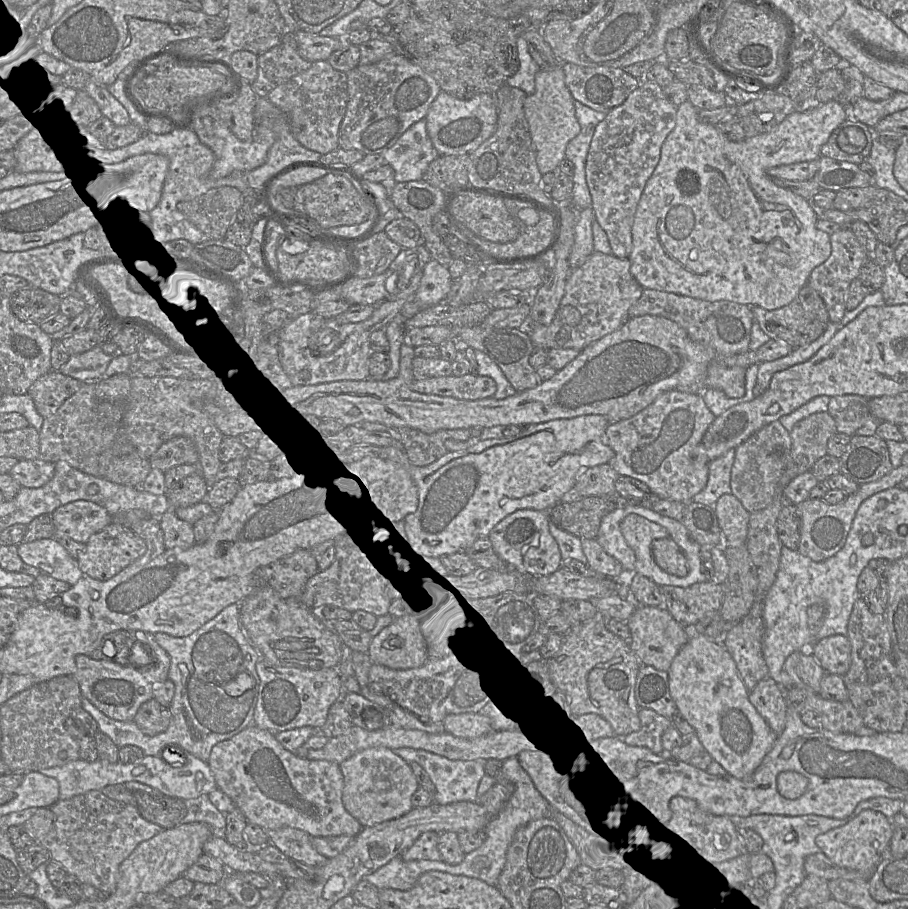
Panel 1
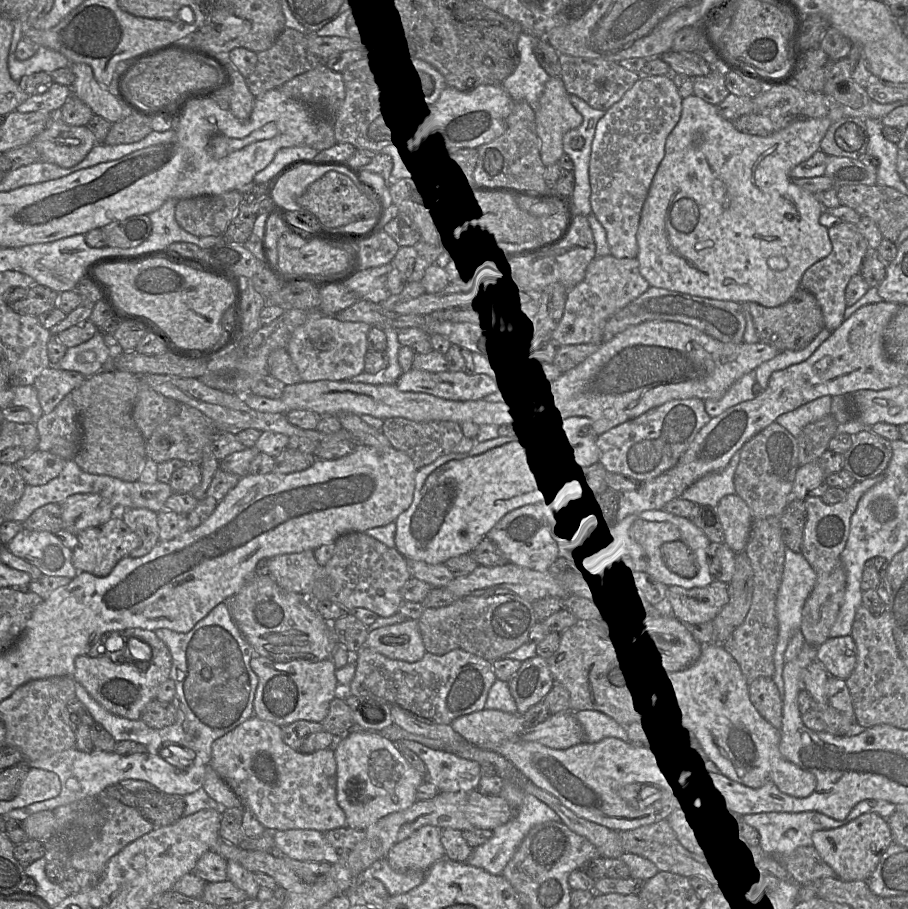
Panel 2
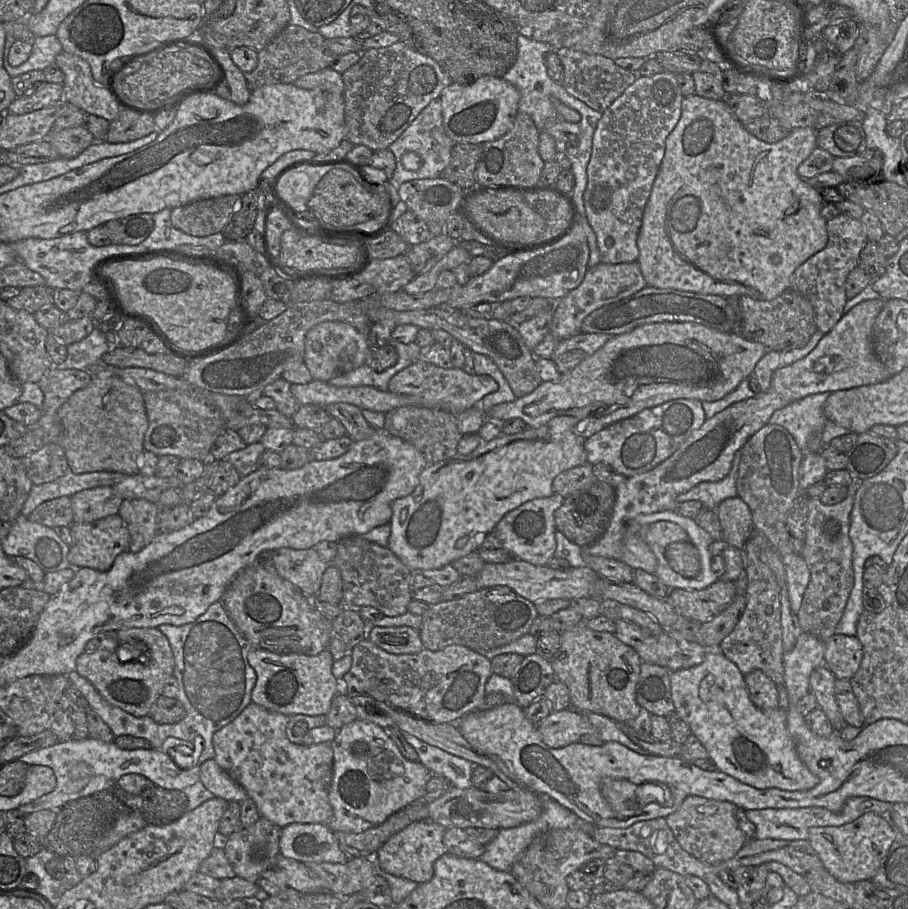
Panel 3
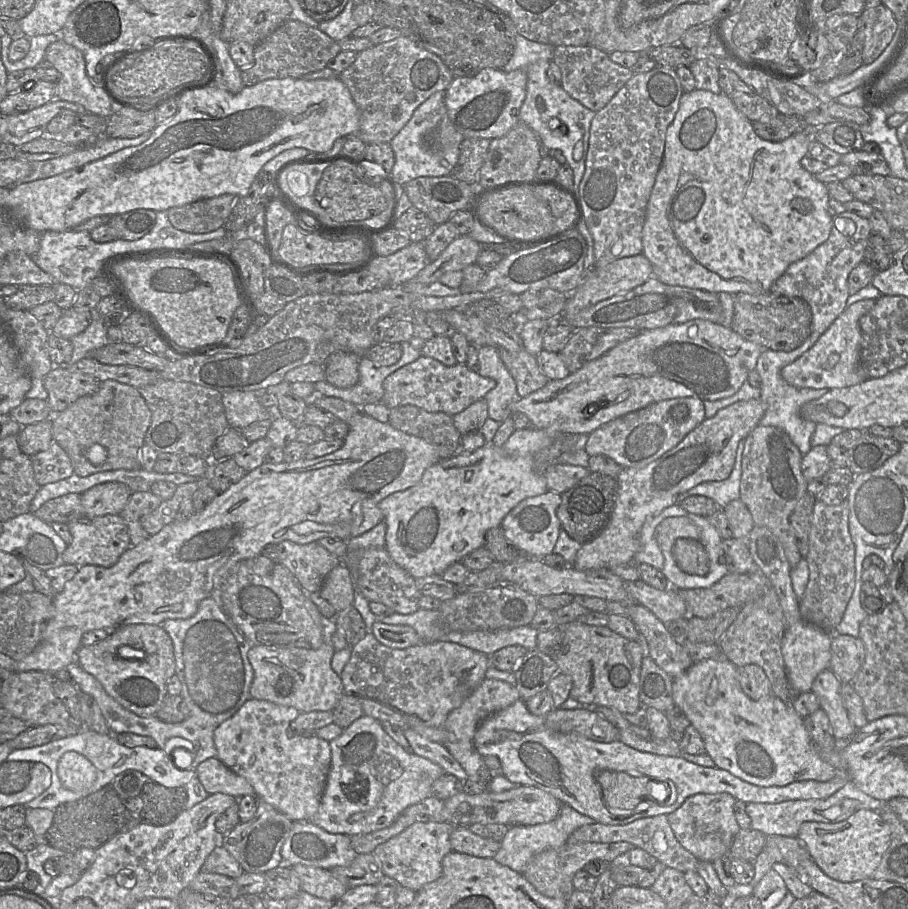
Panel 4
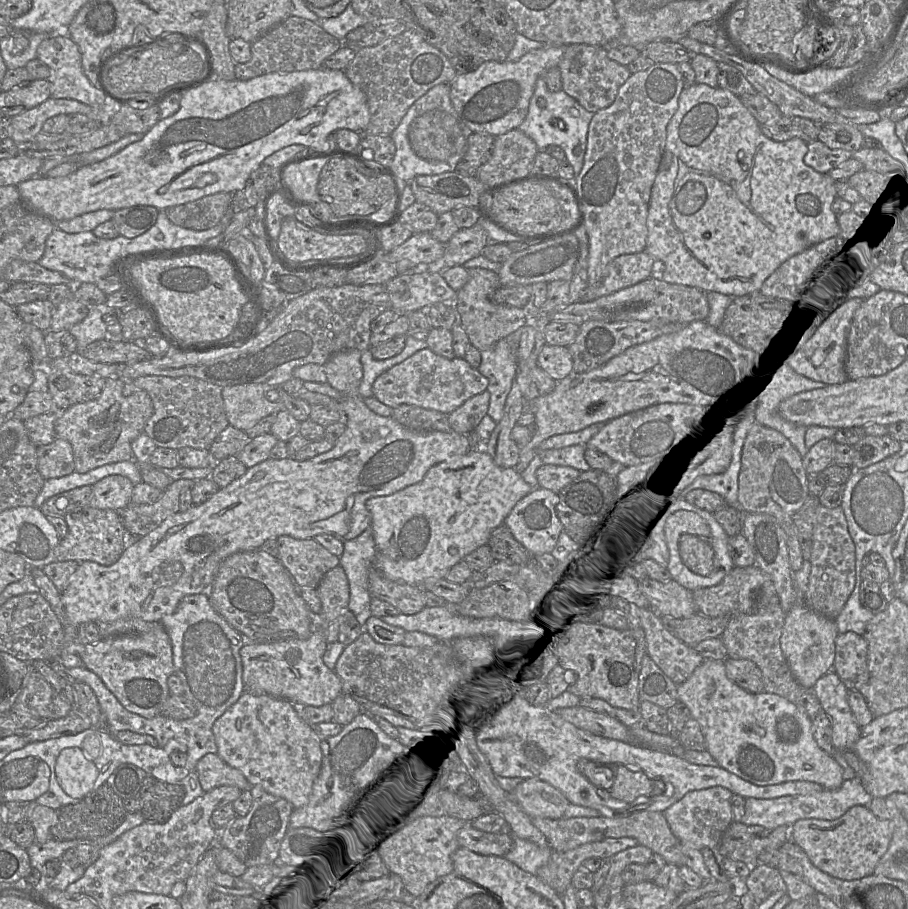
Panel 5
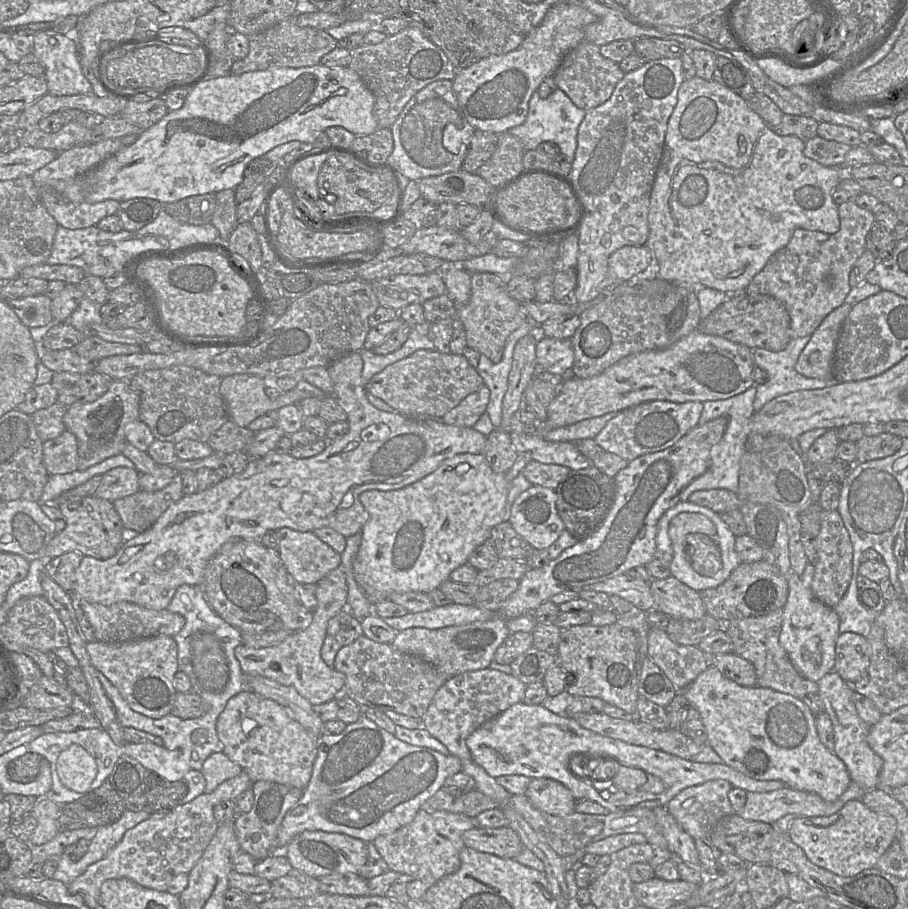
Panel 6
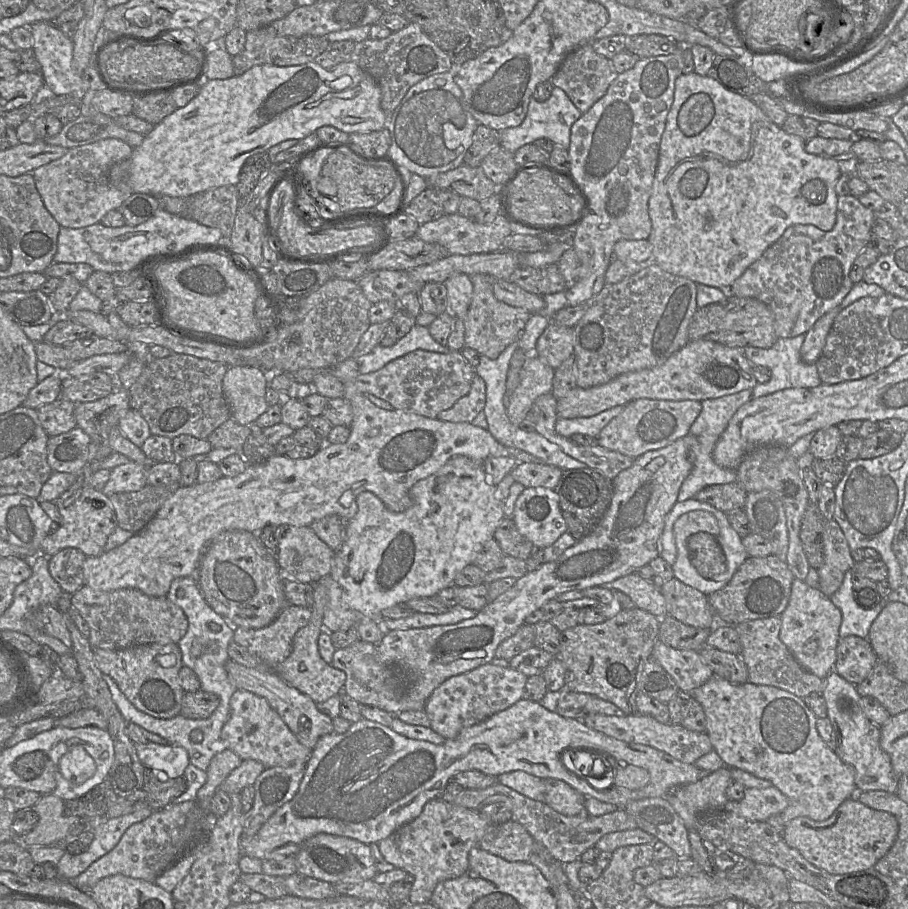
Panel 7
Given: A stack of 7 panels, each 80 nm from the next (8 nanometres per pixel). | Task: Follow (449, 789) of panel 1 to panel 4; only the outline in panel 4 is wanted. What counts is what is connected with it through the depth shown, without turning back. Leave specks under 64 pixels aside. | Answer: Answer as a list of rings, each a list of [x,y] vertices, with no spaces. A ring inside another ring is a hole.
[[[409,727],[402,731],[414,754],[438,764],[446,774],[456,776],[461,782],[468,779],[466,771],[444,745],[428,740]]]

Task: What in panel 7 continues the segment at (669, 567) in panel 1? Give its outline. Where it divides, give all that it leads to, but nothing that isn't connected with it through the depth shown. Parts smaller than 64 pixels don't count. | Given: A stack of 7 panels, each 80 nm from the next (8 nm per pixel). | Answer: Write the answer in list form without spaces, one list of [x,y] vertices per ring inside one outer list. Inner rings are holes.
[[[697,532],[687,541],[689,560],[700,577],[717,579],[727,571],[727,559],[717,537]]]

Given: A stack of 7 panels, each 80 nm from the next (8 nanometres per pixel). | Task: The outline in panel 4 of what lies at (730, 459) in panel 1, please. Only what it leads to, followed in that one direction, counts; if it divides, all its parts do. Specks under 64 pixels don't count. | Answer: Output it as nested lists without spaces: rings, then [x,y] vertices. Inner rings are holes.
[[[745,439],[737,447],[735,463],[731,474],[725,480],[702,482],[678,496],[678,503],[692,495],[702,495],[713,499],[718,508],[724,508],[729,502],[740,498],[740,481],[742,474],[742,454]]]

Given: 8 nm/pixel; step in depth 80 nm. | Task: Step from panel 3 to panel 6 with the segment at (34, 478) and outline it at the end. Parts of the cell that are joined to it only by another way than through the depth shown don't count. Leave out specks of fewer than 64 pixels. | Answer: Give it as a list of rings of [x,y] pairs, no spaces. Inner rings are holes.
[[[65,430],[55,439],[43,444],[43,462],[49,475],[67,474],[78,469],[76,436]]]

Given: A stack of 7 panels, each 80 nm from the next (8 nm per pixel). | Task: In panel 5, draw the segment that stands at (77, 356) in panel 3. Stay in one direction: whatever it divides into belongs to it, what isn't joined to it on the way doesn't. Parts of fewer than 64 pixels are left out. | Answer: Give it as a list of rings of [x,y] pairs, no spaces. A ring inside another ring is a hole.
[[[105,303],[98,306],[90,306],[87,317],[70,328],[70,333],[77,340],[77,351],[81,354],[90,343],[107,337],[106,323],[102,319],[102,314],[105,311],[107,311]]]

